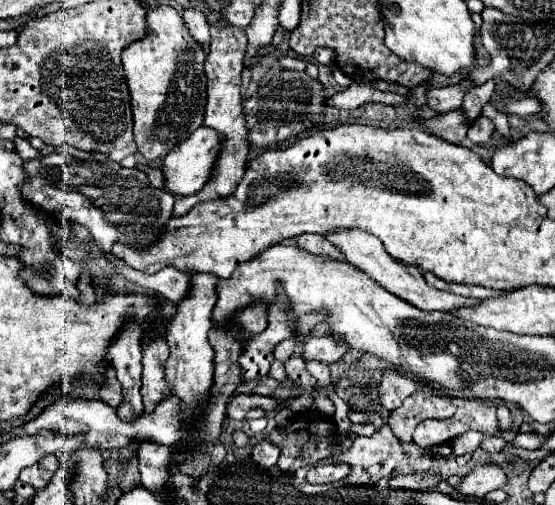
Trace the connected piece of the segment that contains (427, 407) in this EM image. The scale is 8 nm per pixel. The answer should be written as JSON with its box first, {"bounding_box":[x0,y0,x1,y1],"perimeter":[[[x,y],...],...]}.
{"bounding_box":[391,389,455,443],"perimeter":[[[418,389],[405,399],[401,409],[397,409],[391,415],[395,437],[401,443],[409,443],[409,441],[413,441],[411,433],[417,423],[421,423],[425,419],[451,417],[453,413],[455,413],[455,405],[453,405],[451,397],[434,393],[432,390]]]}

